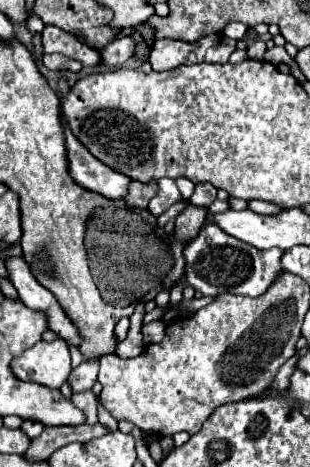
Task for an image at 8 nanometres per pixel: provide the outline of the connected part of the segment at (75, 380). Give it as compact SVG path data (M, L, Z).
M82 361L76 369L72 369L68 383L74 393L88 391L96 383L96 375L98 375L98 361Z

